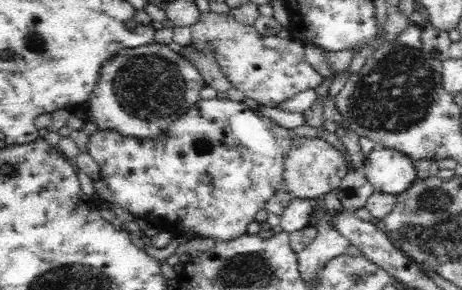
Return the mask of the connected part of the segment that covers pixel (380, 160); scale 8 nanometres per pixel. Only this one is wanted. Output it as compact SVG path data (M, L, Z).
M374 147L365 155L362 168L372 188L382 193L398 195L417 179L414 161L392 148Z

